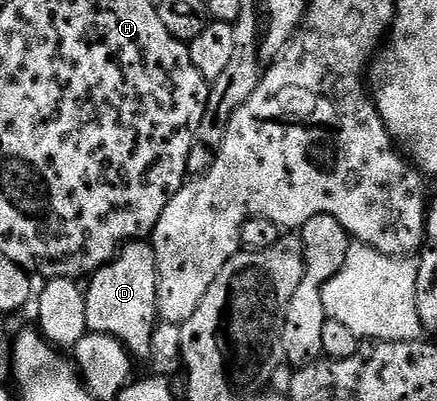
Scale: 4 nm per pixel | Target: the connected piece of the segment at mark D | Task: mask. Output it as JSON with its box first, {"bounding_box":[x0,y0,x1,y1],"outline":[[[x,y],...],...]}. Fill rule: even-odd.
{"bounding_box":[86,241,158,359],"outline":[[[149,241],[128,242],[107,266],[89,279],[86,291],[87,331],[111,334],[125,344],[135,359],[151,357],[152,332],[158,316],[158,269]],[[90,285],[90,286],[89,286]]]}

